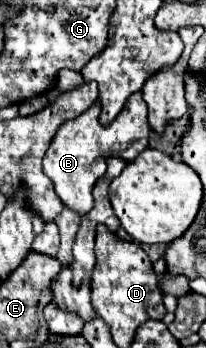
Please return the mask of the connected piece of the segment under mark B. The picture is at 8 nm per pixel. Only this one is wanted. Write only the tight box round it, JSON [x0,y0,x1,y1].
[43,92,149,214]

